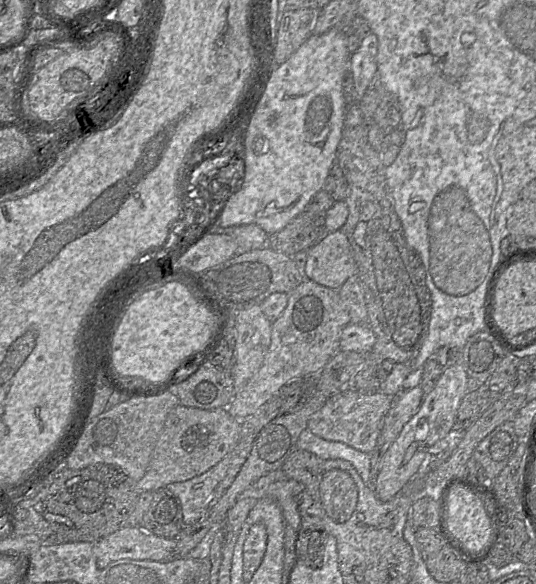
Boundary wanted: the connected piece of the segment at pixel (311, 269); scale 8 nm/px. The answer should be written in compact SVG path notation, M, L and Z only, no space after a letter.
M342 230L329 232L323 240L308 249L304 272L307 279L334 290L338 290L348 278L356 275L357 264L346 234Z

